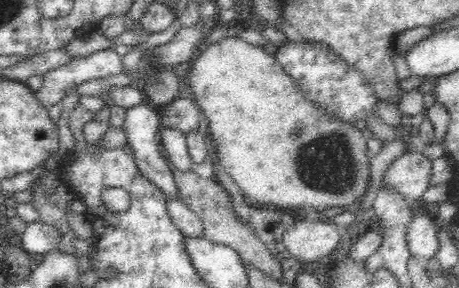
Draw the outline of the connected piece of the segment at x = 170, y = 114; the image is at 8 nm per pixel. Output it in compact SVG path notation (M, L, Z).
M174 98L163 108L160 126L174 128L187 134L198 129L200 114L198 106L191 99Z

